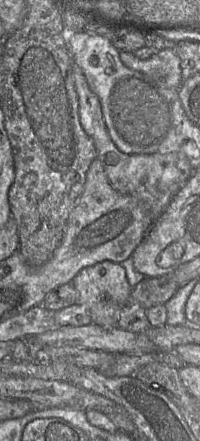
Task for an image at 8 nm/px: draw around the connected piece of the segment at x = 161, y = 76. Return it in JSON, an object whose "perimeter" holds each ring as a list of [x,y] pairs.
{"perimeter":[[[167,46],[146,60],[125,51],[119,51],[119,57],[126,67],[144,73],[162,87],[179,89],[183,82],[180,58],[174,46]]]}

